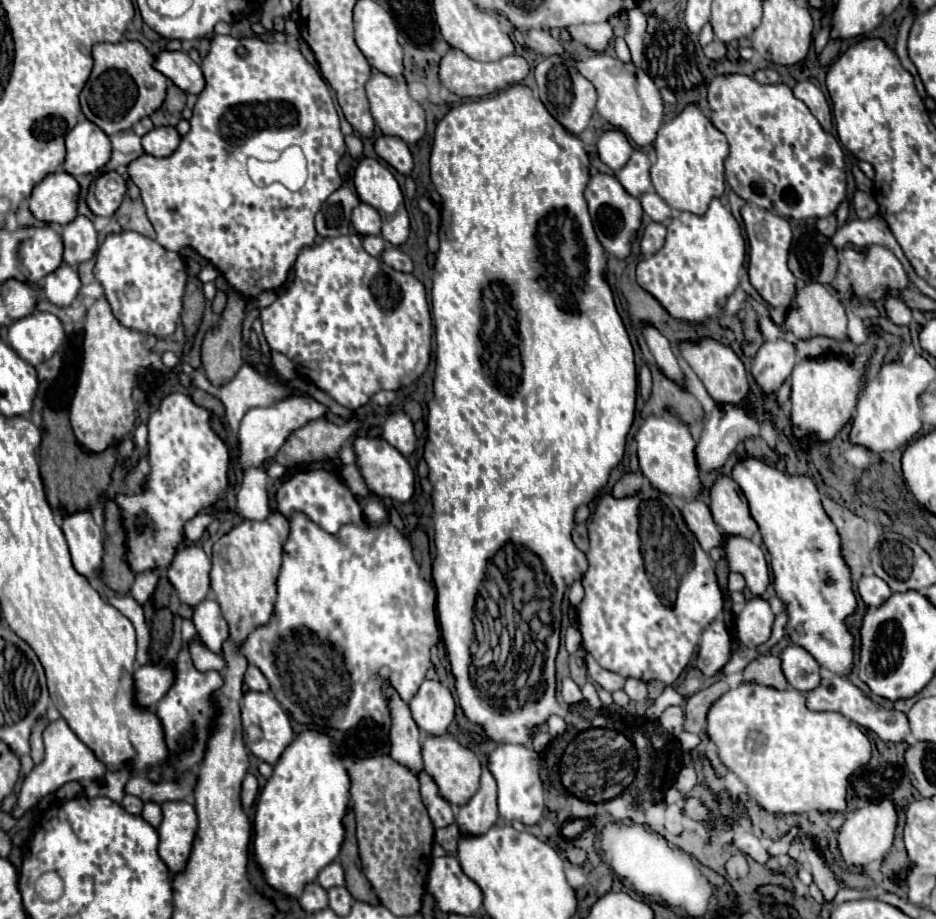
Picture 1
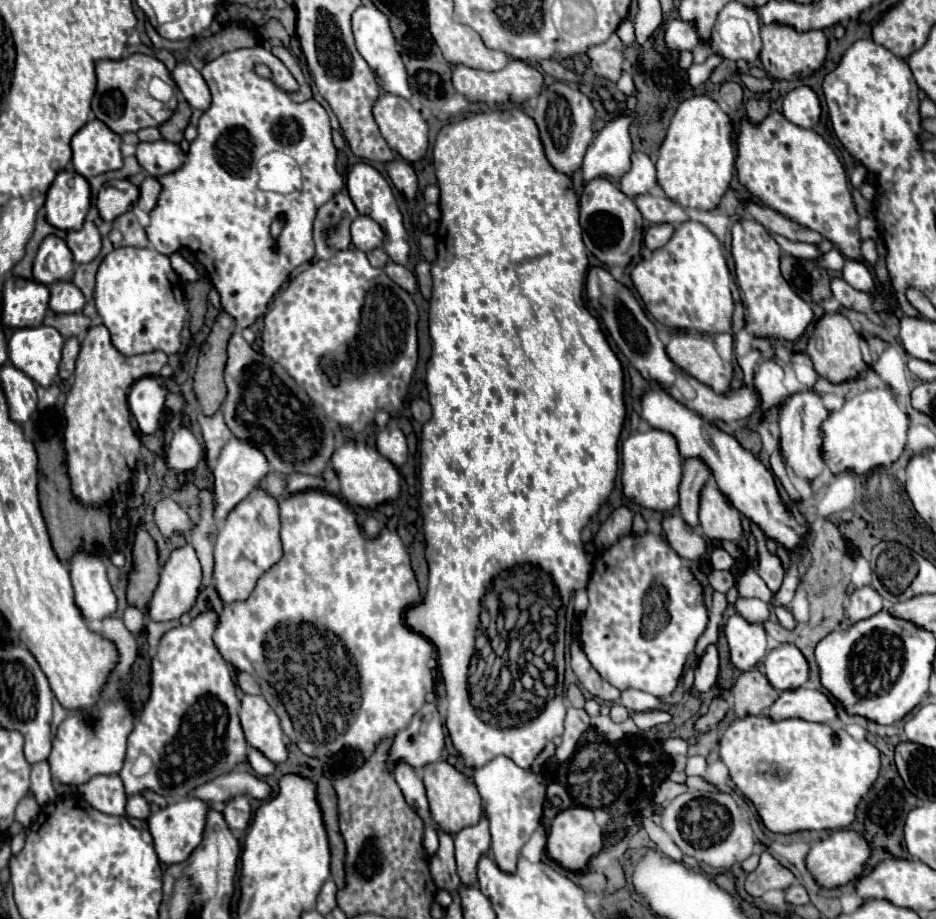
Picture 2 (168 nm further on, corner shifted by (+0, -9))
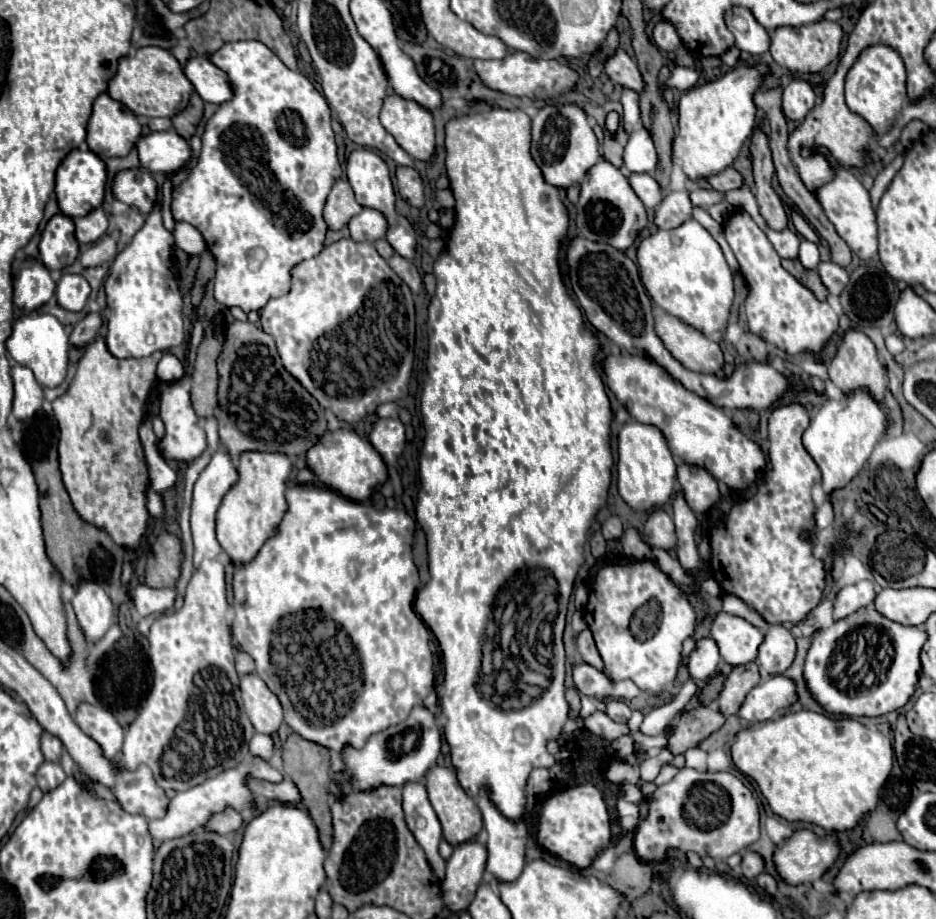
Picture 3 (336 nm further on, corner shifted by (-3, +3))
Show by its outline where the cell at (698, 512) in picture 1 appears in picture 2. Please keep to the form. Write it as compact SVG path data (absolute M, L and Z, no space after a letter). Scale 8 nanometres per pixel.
M670 515L662 521L662 531L666 531L666 539L670 539L670 547L682 555L682 559L696 561L706 555L708 547L702 535L698 535L680 515Z

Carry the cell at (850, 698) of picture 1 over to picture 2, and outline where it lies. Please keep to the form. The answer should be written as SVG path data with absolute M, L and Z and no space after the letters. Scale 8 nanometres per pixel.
M800 687L798 691L782 691L778 701L770 707L768 715L772 719L798 717L812 723L838 721L838 709L834 701L828 695L808 687Z

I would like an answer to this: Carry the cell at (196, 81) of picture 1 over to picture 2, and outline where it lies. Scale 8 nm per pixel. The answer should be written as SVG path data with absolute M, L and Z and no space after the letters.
M178 63L172 71L172 79L182 91L184 99L190 103L190 107L196 107L202 111L210 107L210 89L202 79L200 71L196 71L190 63Z

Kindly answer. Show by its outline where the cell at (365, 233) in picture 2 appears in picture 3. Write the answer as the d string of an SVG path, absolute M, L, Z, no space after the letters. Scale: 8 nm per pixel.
M363 209L359 215L355 215L349 221L349 231L353 241L369 241L375 243L377 239L383 239L387 233L387 221L385 217L375 209Z

